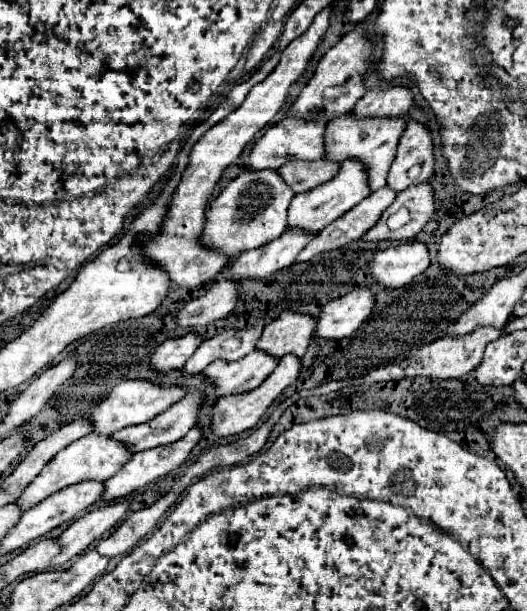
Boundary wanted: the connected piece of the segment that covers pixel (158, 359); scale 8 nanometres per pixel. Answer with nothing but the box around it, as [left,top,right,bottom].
[151,333,203,371]

